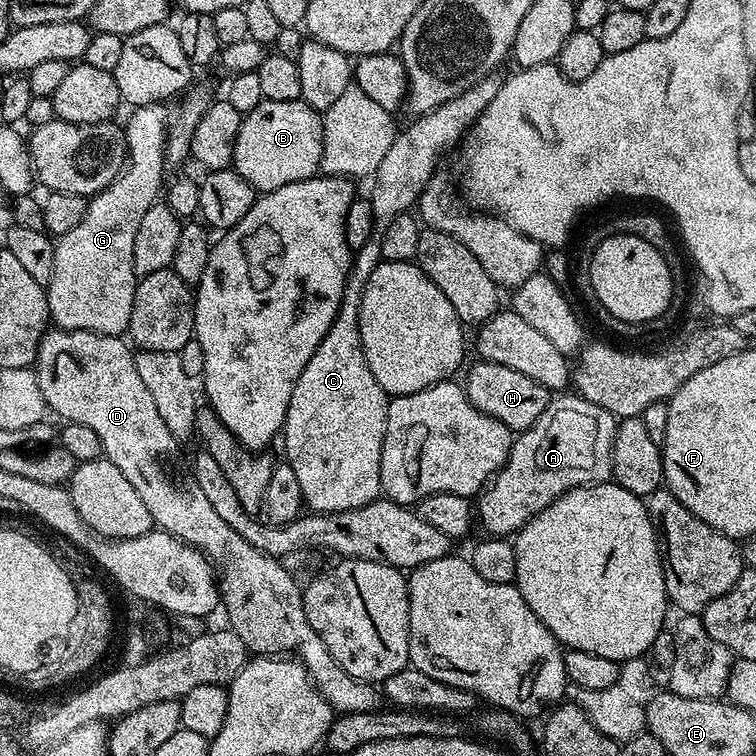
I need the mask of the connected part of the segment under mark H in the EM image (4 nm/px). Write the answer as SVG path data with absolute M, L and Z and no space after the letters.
M493 360L476 362L468 372L468 381L463 381L462 387L468 394L468 401L477 410L493 416L516 434L538 422L550 399L548 389L543 388L537 380L526 378L526 374L518 374L518 370L510 370L510 366L502 366Z

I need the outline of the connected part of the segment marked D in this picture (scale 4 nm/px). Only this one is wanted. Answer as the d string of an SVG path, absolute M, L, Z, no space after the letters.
M58 327L45 332L34 365L45 405L51 411L53 408L61 416L61 421L90 426L90 430L98 434L98 439L102 441L103 459L114 462L114 466L118 466L118 470L122 470L122 475L130 481L130 486L138 490L146 510L150 510L153 525L159 531L169 532L170 535L184 540L191 548L200 549L208 557L208 563L217 569L225 568L225 572L220 572L218 576L222 612L224 608L225 614L228 615L227 627L231 628L234 634L238 634L238 638L242 638L249 653L256 656L291 654L304 665L313 686L320 691L322 698L326 698L333 713L377 711L377 689L375 692L372 689L375 687L367 680L359 680L346 674L346 670L342 670L342 666L334 662L334 654L326 650L326 642L318 638L314 626L310 626L306 618L301 585L296 585L295 578L280 565L283 563L277 557L268 556L262 550L250 546L250 542L246 542L242 534L238 534L223 519L218 518L217 511L210 506L209 499L202 494L202 490L195 486L183 488L168 473L168 464L164 459L174 443L173 434L166 422L162 422L162 414L158 414L158 405L138 374L133 349L127 343L124 345L124 342L119 336L107 336L97 332L68 332L65 328Z

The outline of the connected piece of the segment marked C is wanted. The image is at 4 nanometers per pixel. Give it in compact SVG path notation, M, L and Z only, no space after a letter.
M373 238L366 246L355 249L352 268L348 271L348 281L344 287L344 297L340 299L338 314L334 322L330 322L330 330L326 330L326 338L318 342L318 350L310 354L310 362L298 374L298 382L294 382L294 394L290 394L290 406L286 410L286 418L282 429L284 452L287 463L294 470L294 478L298 478L300 499L309 513L345 512L361 508L381 495L380 459L384 449L386 434L386 418L388 417L387 392L378 386L378 378L370 374L370 366L366 362L366 354L362 350L362 338L358 318L362 306L362 294L370 274L380 265L380 241Z

